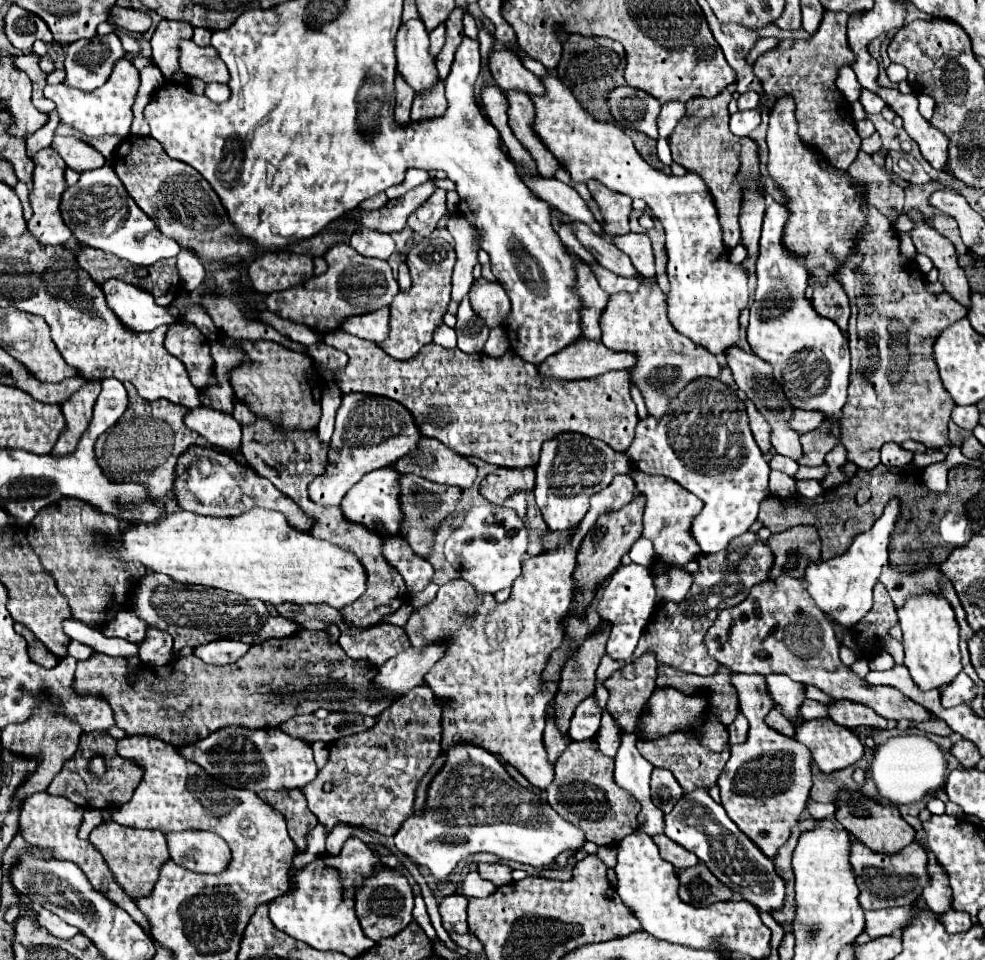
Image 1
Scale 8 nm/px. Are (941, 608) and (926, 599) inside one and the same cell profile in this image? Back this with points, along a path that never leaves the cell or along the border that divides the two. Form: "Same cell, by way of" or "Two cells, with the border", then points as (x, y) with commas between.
Same cell, by way of (931, 607)

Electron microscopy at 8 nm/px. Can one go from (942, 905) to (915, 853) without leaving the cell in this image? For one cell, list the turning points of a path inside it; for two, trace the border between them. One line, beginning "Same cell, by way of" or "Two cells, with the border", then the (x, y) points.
Two cells, with the border (922, 898), (923, 889), (927, 887), (929, 883), (931, 883), (931, 875), (929, 875), (928, 870), (928, 852)

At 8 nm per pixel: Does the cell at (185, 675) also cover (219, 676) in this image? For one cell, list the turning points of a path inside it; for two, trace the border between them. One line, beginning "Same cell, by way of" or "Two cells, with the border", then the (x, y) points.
Same cell, by way of (202, 679)

